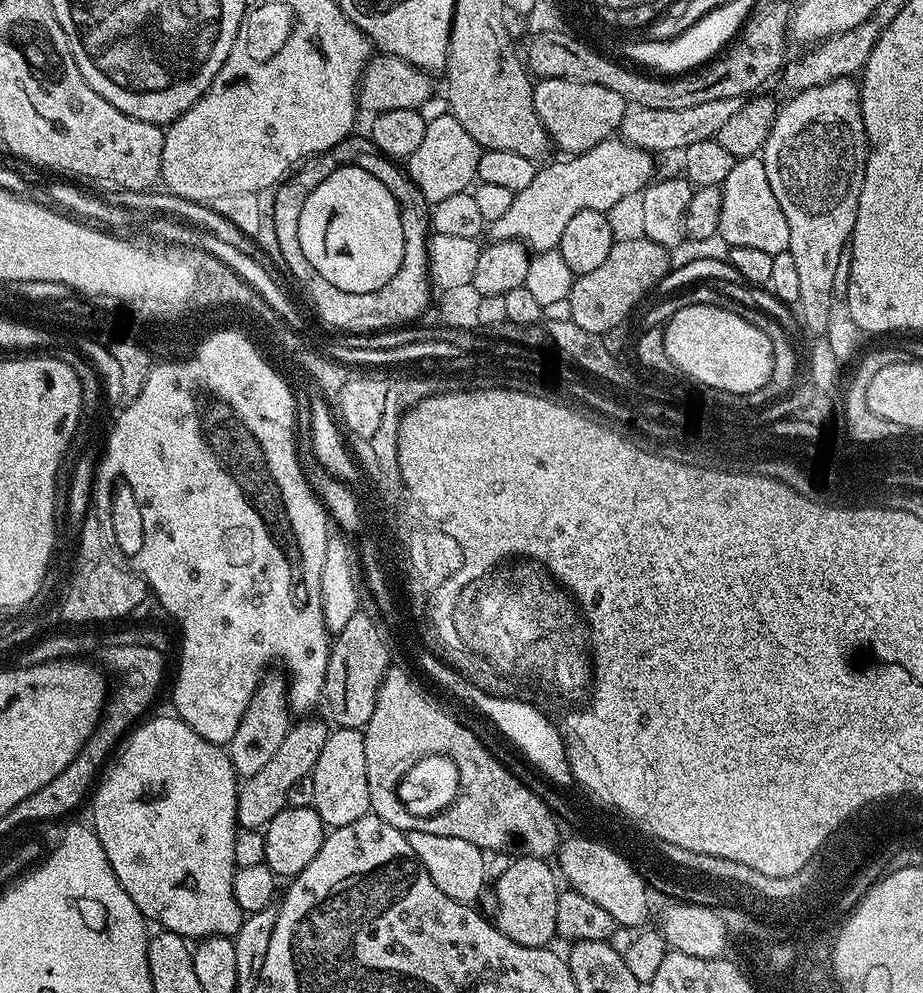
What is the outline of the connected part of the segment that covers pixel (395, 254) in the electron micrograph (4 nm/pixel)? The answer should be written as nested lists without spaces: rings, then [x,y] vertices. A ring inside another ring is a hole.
[[[356,163],[335,170],[306,199],[295,241],[310,266],[314,266],[326,282],[338,286],[338,290],[378,290],[390,282],[390,278],[398,274],[398,266],[402,266],[404,239],[402,222],[398,222],[398,206],[390,190]]]

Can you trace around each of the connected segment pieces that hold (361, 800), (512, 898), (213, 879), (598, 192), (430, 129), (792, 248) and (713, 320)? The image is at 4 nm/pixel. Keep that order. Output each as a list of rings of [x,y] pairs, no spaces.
[[[333,727],[310,775],[314,782],[312,807],[329,829],[350,826],[350,822],[358,822],[358,818],[369,815],[370,786],[366,782],[366,742],[361,729]]]
[[[520,856],[500,877],[496,880],[496,916],[494,923],[496,929],[506,938],[518,942],[527,948],[547,948],[557,939],[556,935],[556,915],[558,914],[558,898],[562,891],[561,885],[556,885],[558,881],[557,873],[548,865],[547,859],[539,856]]]
[[[172,714],[156,716],[153,720],[147,720],[145,719],[139,726],[131,729],[130,735],[123,741],[122,747],[115,753],[116,761],[114,761],[115,756],[111,761],[112,769],[108,773],[105,771],[102,779],[95,785],[94,795],[91,797],[91,800],[93,799],[91,827],[96,829],[98,842],[102,842],[102,850],[106,850],[106,858],[110,862],[122,890],[126,890],[126,894],[130,894],[130,902],[134,902],[134,906],[138,906],[138,910],[145,918],[152,919],[153,916],[160,923],[159,927],[163,931],[173,932],[192,942],[199,942],[206,936],[235,937],[242,919],[240,907],[232,893],[232,873],[234,871],[232,851],[238,833],[236,823],[237,772],[232,765],[229,753],[221,745],[211,744],[206,738],[202,738],[197,732],[190,730],[190,726],[186,726],[184,720]]]
[[[623,142],[612,143],[598,144],[589,152],[569,155],[569,160],[556,160],[553,164],[545,163],[537,167],[534,182],[530,182],[526,190],[516,193],[510,211],[502,218],[491,221],[491,239],[519,240],[536,254],[550,251],[559,245],[562,230],[566,230],[566,222],[570,222],[574,214],[582,210],[608,214],[615,204],[622,203],[627,196],[635,197],[643,193],[654,180],[653,153]]]
[[[450,114],[436,116],[426,123],[426,134],[422,134],[422,142],[414,154],[406,157],[406,175],[412,183],[422,190],[429,205],[442,202],[442,198],[450,198],[450,194],[469,191],[476,180],[478,158],[482,151],[480,144],[466,134],[462,122]]]
[[[855,79],[831,80],[805,88],[791,99],[785,108],[783,105],[776,113],[773,129],[763,147],[762,159],[770,190],[774,190],[774,198],[778,198],[778,206],[782,206],[782,214],[786,214],[786,222],[790,226],[787,252],[794,258],[794,267],[798,269],[798,308],[800,312],[804,311],[803,323],[821,329],[830,324],[828,315],[832,312],[832,287],[840,272],[840,259],[843,256],[845,259],[852,238],[870,145],[860,113],[860,89]]]
[[[694,305],[678,310],[667,322],[664,328],[666,354],[672,360],[673,369],[681,368],[683,375],[690,379],[705,383],[706,386],[718,390],[736,393],[757,391],[765,386],[771,376],[772,346],[770,338],[758,327],[738,314],[726,308],[716,308],[714,305]]]

